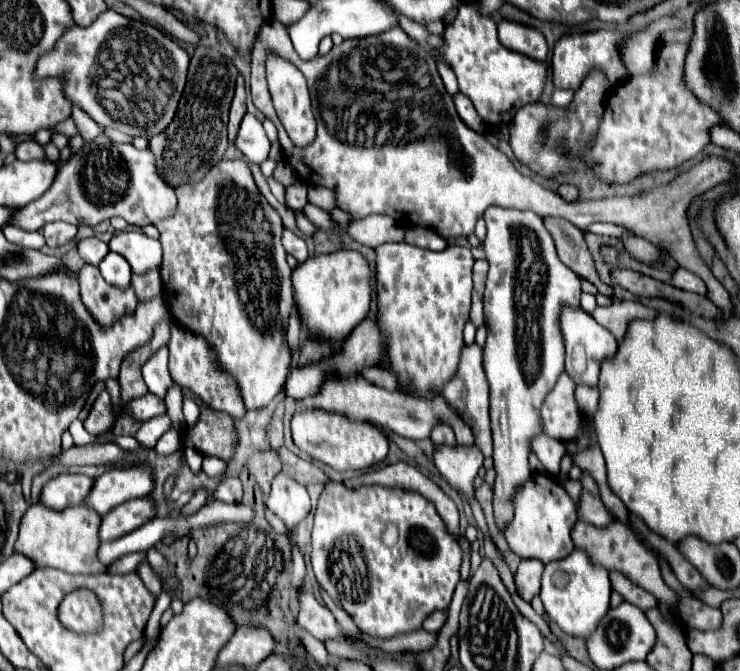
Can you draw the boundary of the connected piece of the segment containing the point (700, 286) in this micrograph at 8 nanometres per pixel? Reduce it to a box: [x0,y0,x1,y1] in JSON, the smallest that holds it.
[670,268,706,294]

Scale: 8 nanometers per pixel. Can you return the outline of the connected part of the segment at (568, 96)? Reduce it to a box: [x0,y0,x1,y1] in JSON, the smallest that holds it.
[549,89,574,107]

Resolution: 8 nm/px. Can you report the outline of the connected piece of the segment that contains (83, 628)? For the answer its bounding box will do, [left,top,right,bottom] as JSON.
[58,588,104,632]

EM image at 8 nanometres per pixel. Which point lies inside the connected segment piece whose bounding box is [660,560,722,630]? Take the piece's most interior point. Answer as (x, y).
(696, 614)

